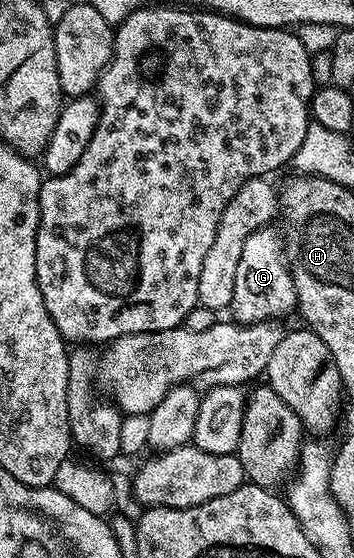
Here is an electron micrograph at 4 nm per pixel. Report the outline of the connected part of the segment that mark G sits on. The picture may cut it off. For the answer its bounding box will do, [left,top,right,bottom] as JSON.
[231,227,297,324]

